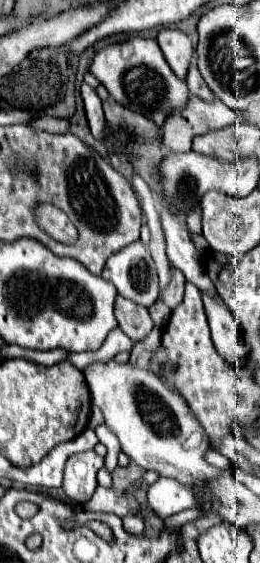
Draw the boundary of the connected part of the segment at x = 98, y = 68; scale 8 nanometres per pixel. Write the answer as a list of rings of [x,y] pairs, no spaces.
[[[134,36],[120,44],[104,46],[100,52],[96,52],[90,72],[108,88],[110,96],[118,104],[134,112],[140,112],[142,116],[150,118],[156,126],[164,126],[170,114],[174,114],[176,110],[184,110],[188,104],[186,82],[172,72],[158,42],[152,38]]]

